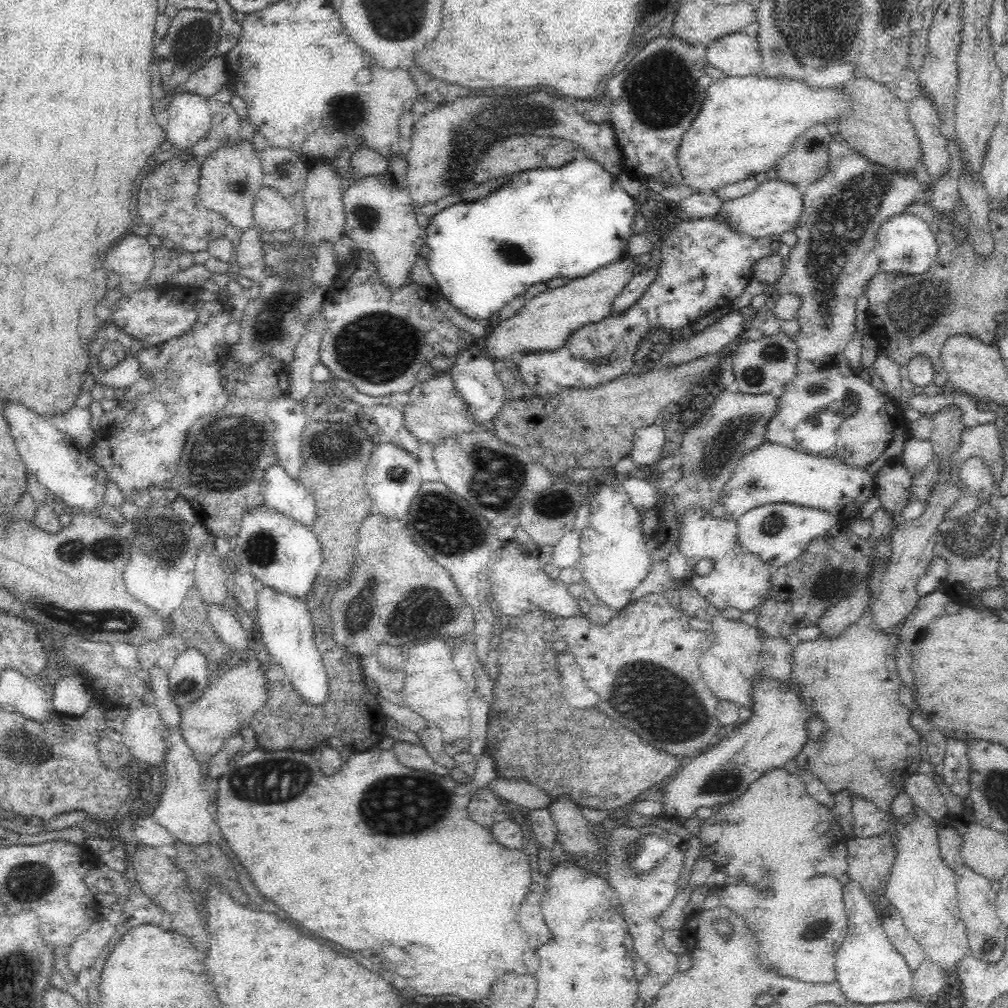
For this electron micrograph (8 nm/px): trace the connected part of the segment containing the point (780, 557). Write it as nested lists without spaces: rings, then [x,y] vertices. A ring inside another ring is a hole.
[[[788,503],[765,504],[748,510],[737,522],[738,543],[744,551],[758,555],[765,564],[780,568],[803,554],[811,542],[841,527],[841,519],[827,510]]]

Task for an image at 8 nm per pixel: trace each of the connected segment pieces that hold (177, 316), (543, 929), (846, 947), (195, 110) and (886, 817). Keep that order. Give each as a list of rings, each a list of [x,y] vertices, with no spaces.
[[[179,285],[165,289],[151,288],[139,290],[126,297],[121,297],[111,306],[111,317],[120,332],[140,340],[147,346],[157,346],[180,334],[184,334],[196,324],[198,313],[194,304],[198,302],[196,292],[201,287]]]
[[[530,891],[526,894],[522,908],[518,912],[518,924],[528,934],[528,938],[530,938],[528,944],[534,950],[548,944],[551,938],[548,925],[544,922],[542,911],[540,911],[540,902],[541,895]]]
[[[848,878],[844,885],[844,908],[847,917],[847,936],[840,950],[835,955],[836,981],[840,985],[844,997],[856,1005],[876,1005],[916,998],[913,993],[913,974],[906,960],[891,944],[881,913],[874,911],[867,894],[855,880]]]
[[[188,92],[173,96],[168,105],[168,124],[163,126],[165,140],[178,150],[190,151],[210,132],[212,114],[207,98]]]
[[[851,796],[851,817],[854,834],[858,838],[880,836],[891,831],[893,817],[889,812],[880,810],[874,803],[859,796]]]

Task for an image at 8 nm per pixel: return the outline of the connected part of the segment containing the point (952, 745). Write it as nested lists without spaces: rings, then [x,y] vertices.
[[[948,738],[943,763],[939,767],[946,786],[963,800],[970,795],[970,761],[966,746],[963,739]]]

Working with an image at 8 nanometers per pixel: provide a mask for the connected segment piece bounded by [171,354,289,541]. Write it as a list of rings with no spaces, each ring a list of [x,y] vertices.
[[[268,354],[247,369],[230,371],[229,375],[224,378],[224,384],[228,392],[225,407],[211,412],[208,416],[202,416],[188,429],[178,471],[173,477],[171,489],[180,494],[180,497],[186,498],[196,510],[196,517],[200,518],[199,521],[206,526],[212,536],[233,541],[240,531],[244,514],[265,504],[262,496],[264,476],[268,469],[278,463],[278,459],[274,456],[275,426],[266,413],[266,406],[270,398],[287,396],[289,367],[273,360]]]

